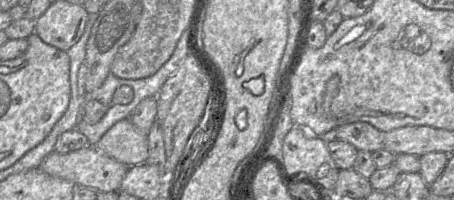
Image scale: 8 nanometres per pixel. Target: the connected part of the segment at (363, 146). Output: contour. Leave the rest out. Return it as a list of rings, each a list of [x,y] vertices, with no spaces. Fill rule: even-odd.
[[[354,122],[335,128],[327,139],[339,139],[352,144],[358,151],[384,149],[383,132],[366,122]]]

